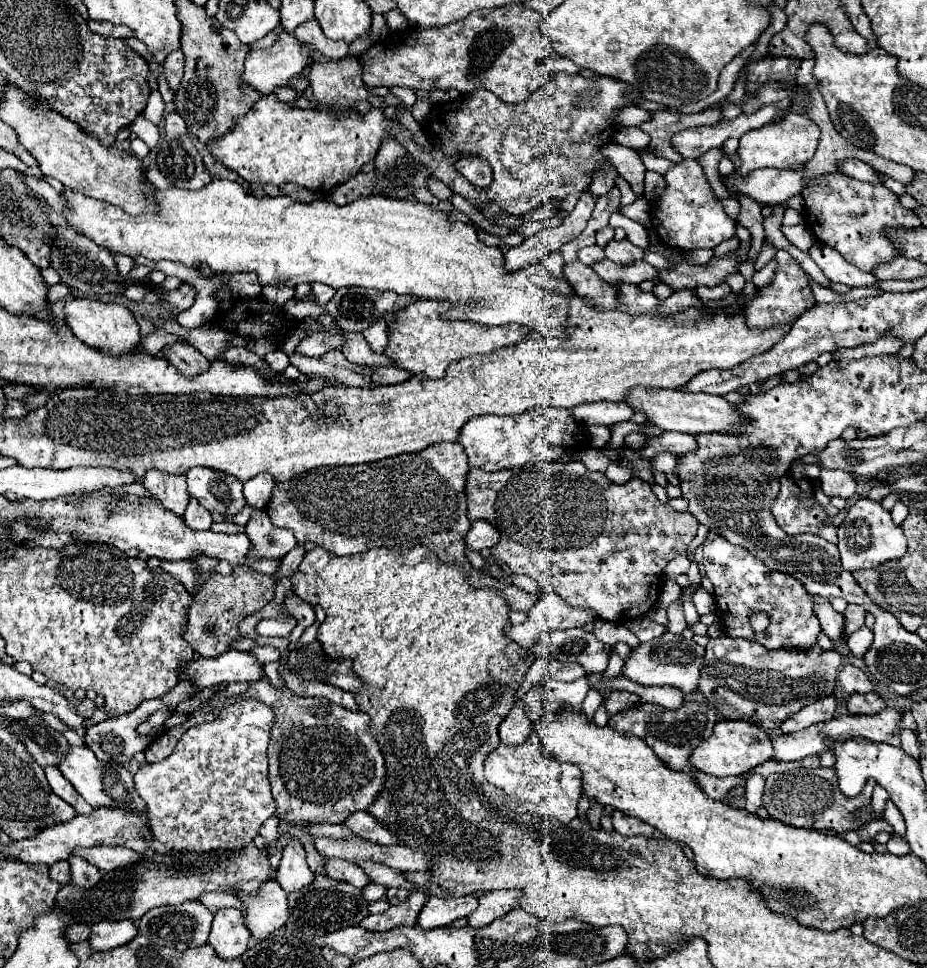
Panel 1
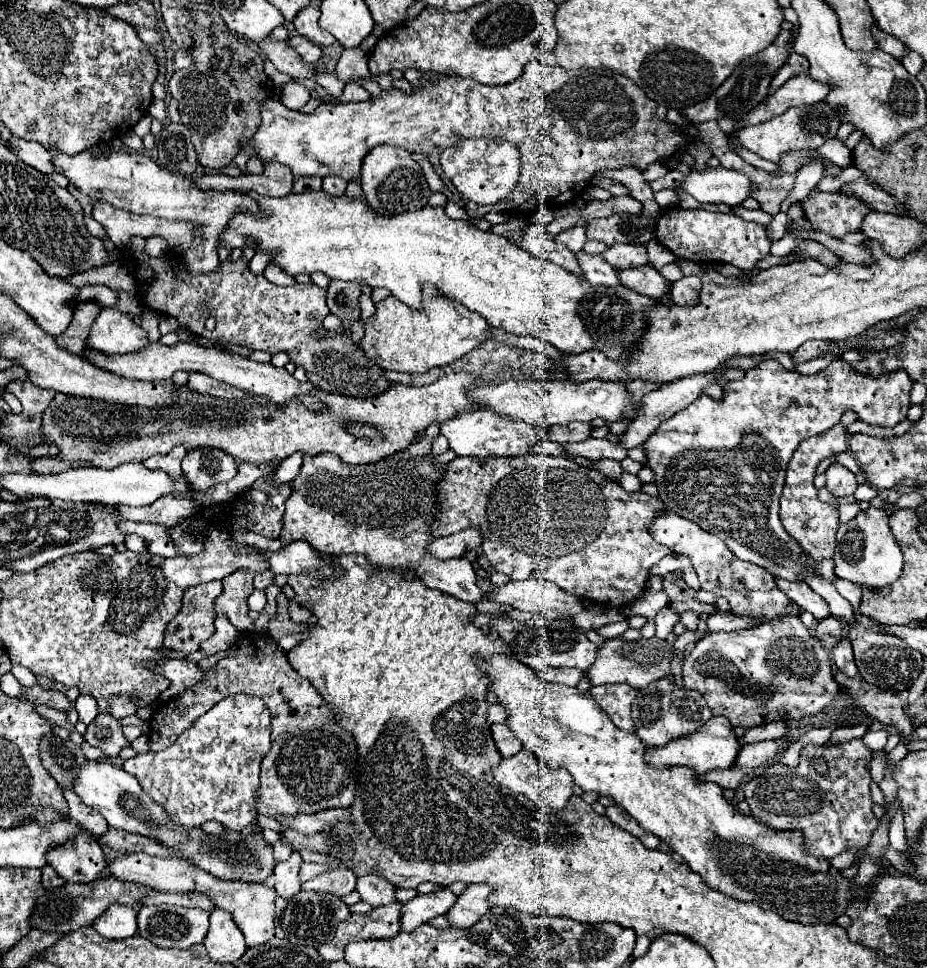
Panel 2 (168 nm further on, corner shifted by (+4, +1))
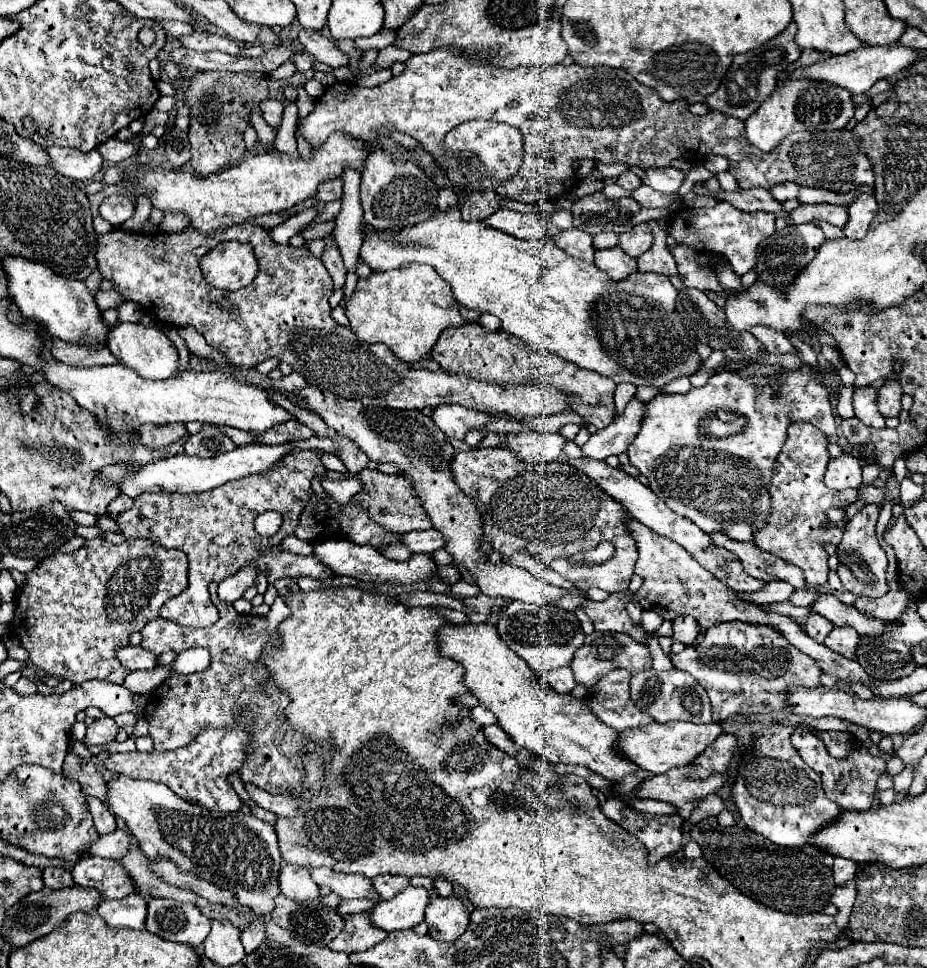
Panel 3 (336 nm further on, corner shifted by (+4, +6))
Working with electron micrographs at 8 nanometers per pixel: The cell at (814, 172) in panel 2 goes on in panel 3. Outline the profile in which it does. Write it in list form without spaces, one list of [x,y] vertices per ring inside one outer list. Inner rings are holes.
[[[782,183],[782,185],[776,185],[774,189],[770,189],[770,195],[774,199],[786,201],[786,199],[796,199],[798,191],[800,191],[800,187],[796,183]]]

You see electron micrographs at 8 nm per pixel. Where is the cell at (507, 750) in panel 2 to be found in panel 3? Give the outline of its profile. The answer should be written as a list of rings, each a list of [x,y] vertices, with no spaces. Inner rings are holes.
[[[490,725],[490,727],[484,727],[482,729],[484,731],[484,735],[486,735],[486,739],[494,745],[494,747],[498,747],[500,751],[504,751],[504,753],[508,753],[508,755],[516,755],[516,747],[514,747],[514,741],[498,727],[498,725]]]

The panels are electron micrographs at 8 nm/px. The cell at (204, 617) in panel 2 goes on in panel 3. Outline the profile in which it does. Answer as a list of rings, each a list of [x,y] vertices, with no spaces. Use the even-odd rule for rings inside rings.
[[[210,583],[210,597],[214,605],[220,605],[220,619],[214,627],[208,629],[188,629],[178,627],[176,623],[164,621],[162,617],[144,625],[142,647],[154,655],[174,651],[182,653],[197,645],[206,647],[212,655],[212,663],[202,673],[170,673],[168,679],[162,681],[160,687],[150,693],[148,705],[144,709],[144,717],[150,725],[150,735],[154,739],[156,751],[172,751],[190,745],[198,733],[206,727],[226,729],[234,727],[240,719],[242,707],[250,707],[252,719],[246,723],[252,731],[252,743],[246,749],[246,761],[240,767],[240,775],[244,783],[254,783],[268,793],[286,793],[290,789],[302,791],[310,787],[322,787],[322,767],[334,753],[330,745],[314,747],[310,739],[294,731],[290,723],[282,717],[286,709],[286,695],[268,681],[268,671],[258,663],[258,655],[266,641],[274,641],[276,627],[282,619],[290,617],[290,609],[282,597],[276,597],[272,609],[266,617],[258,615],[240,615],[230,603],[220,601],[216,589],[218,583]]]

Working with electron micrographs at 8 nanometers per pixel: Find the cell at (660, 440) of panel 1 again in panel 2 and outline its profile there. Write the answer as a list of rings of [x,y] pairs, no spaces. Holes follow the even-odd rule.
[[[588,438],[580,444],[566,444],[564,446],[570,454],[580,454],[592,460],[600,460],[600,458],[612,458],[612,460],[624,460],[628,456],[628,448],[624,448],[620,442],[612,442],[612,440],[596,440],[596,438]]]

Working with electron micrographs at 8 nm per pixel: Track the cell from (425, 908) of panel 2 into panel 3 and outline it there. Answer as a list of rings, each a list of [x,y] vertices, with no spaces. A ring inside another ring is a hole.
[[[408,885],[400,895],[376,903],[370,913],[370,923],[382,931],[412,929],[424,919],[426,903],[430,903],[428,891]]]

